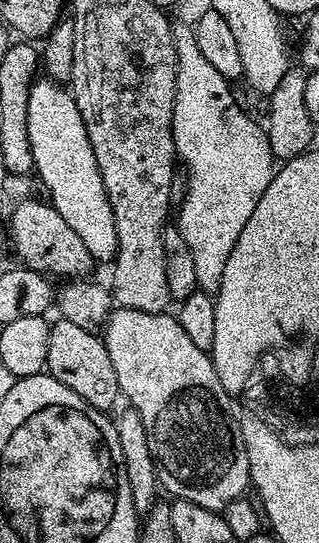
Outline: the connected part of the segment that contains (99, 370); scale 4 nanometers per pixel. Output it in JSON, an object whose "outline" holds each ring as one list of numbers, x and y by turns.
{"outline":[[59,317,50,327,48,336,48,360,46,370,60,384,72,388,80,400,92,408,110,412,120,402,120,391,116,380,116,368,112,368,112,356,108,356,105,341,95,331,79,328,68,319]]}

